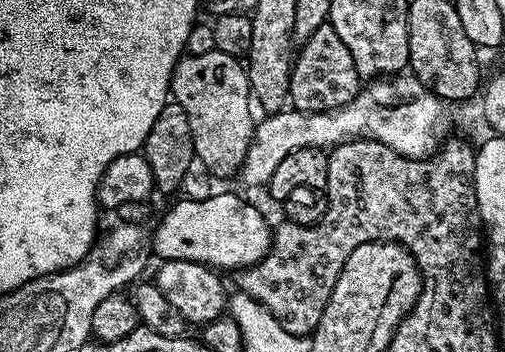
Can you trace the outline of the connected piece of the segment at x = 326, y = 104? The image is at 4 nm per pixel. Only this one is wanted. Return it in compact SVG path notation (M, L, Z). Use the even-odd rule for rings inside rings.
M330 24L316 27L306 41L301 42L290 71L290 100L289 104L299 113L327 113L347 105L356 96L360 88L360 78L356 71L356 63L352 63L352 55L348 47L344 47L344 39L336 35Z

